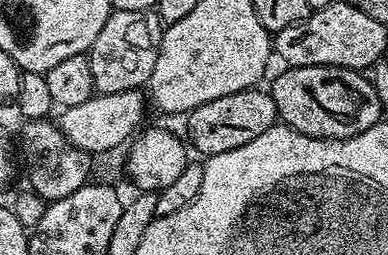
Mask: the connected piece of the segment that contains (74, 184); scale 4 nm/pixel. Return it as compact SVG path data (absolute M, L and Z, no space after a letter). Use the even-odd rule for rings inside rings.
M31 119L23 122L22 127L22 149L20 145L20 155L26 158L26 175L30 178L30 187L45 201L53 201L68 197L68 193L76 193L76 189L80 189L91 178L90 162L91 156L87 152L82 151L78 147L73 147L67 141L62 132L62 128L57 122L45 119Z

